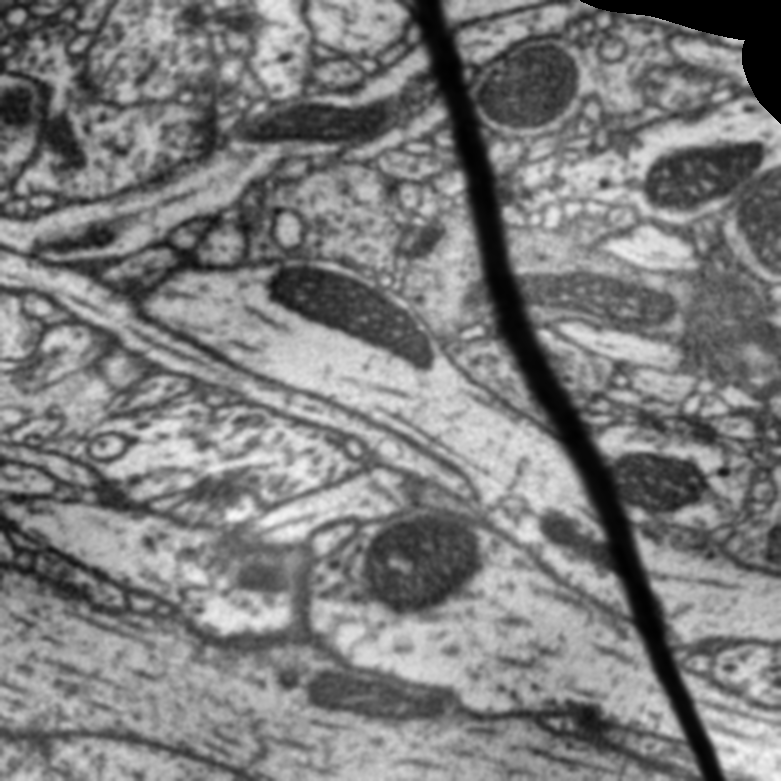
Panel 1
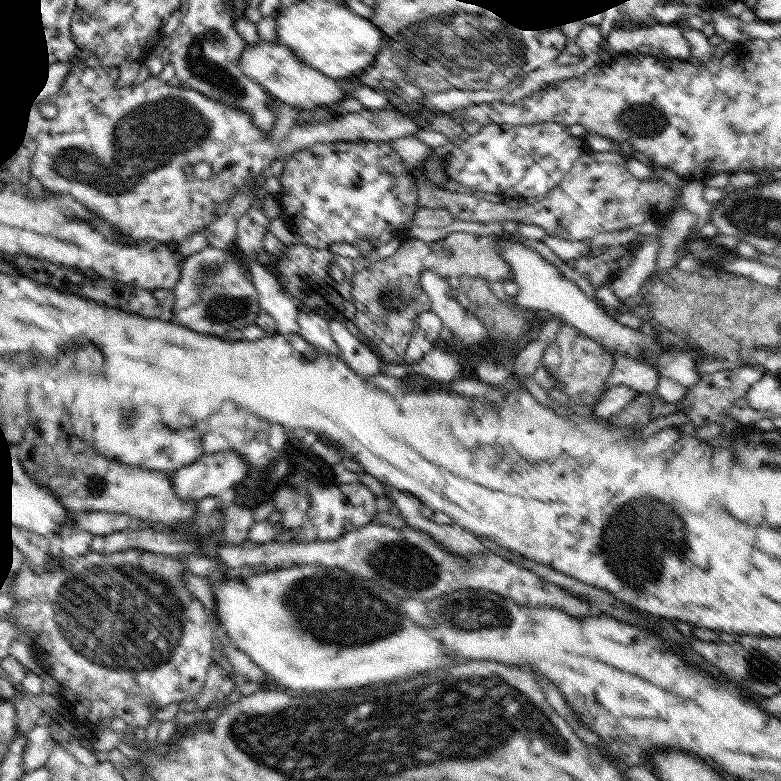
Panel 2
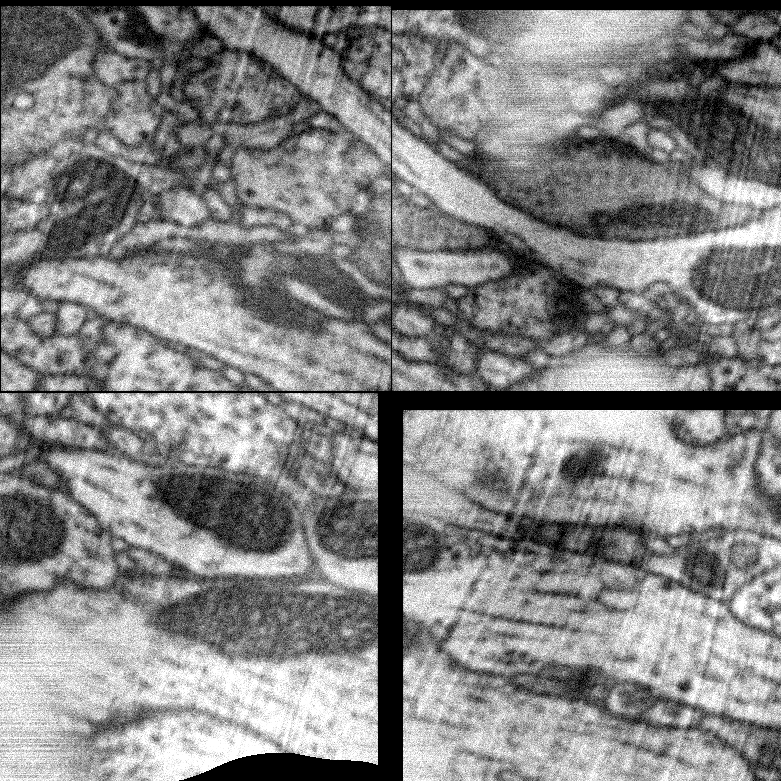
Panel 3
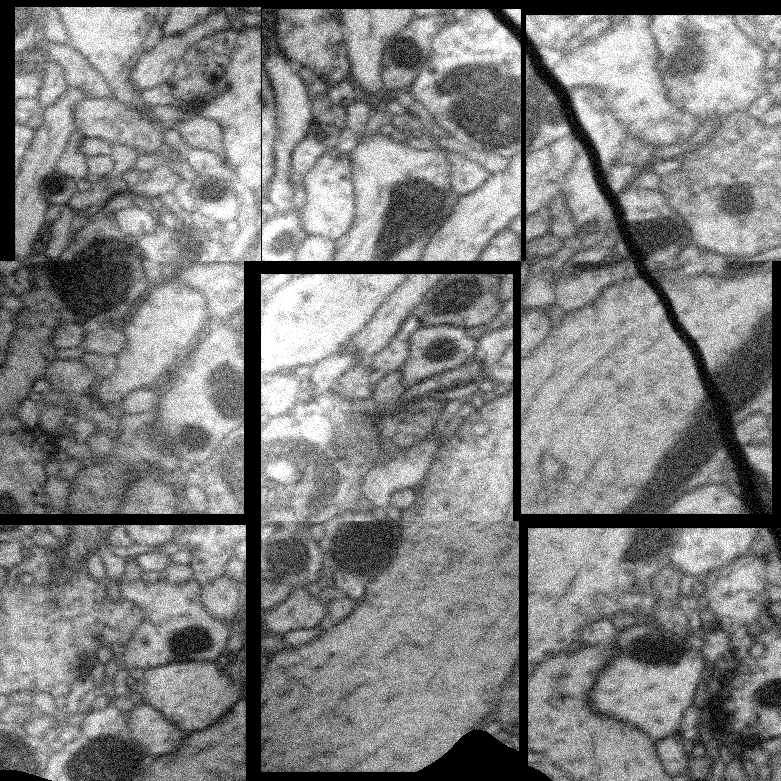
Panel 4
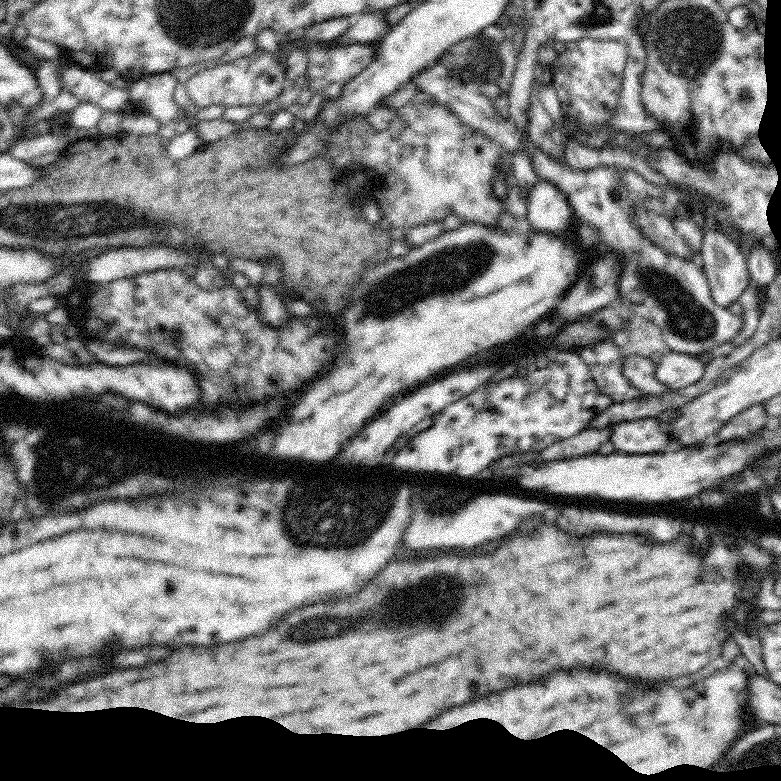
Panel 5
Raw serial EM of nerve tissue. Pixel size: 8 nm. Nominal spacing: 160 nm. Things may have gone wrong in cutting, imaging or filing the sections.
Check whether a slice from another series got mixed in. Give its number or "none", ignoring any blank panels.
4

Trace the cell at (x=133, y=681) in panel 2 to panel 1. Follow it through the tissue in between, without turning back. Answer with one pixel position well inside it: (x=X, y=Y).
(x=48, y=564)

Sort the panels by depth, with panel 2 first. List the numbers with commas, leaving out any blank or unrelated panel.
2, 3, 5, 1

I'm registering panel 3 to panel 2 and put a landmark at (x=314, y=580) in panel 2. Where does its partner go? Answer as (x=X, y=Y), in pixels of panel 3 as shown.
(x=218, y=486)

